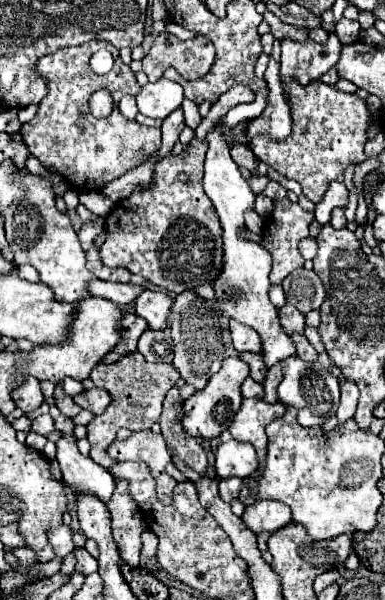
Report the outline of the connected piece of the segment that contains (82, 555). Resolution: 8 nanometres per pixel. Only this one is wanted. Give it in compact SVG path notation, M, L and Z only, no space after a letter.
M76 548L76 558L78 558L78 564L76 564L74 572L82 572L84 576L88 576L98 570L98 562L86 552L86 548Z

